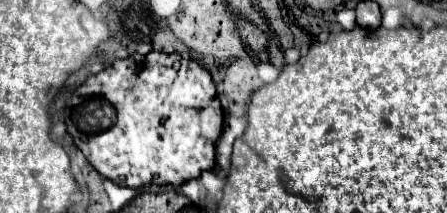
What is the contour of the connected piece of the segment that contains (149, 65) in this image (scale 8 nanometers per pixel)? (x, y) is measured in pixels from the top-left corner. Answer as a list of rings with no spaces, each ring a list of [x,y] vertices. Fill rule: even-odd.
[[[157,53],[149,55],[131,55],[127,59],[117,59],[111,67],[103,69],[97,75],[91,75],[85,85],[73,91],[69,101],[69,133],[75,137],[75,145],[83,151],[87,161],[107,179],[123,187],[143,187],[143,185],[173,185],[181,187],[189,179],[197,179],[203,171],[211,171],[217,159],[217,141],[223,131],[223,109],[219,103],[217,87],[211,79],[211,73],[193,59],[181,55]],[[99,97],[109,101],[115,111],[115,123],[107,129],[85,129],[75,131],[81,123],[83,105],[89,101],[93,109],[99,105]]]

